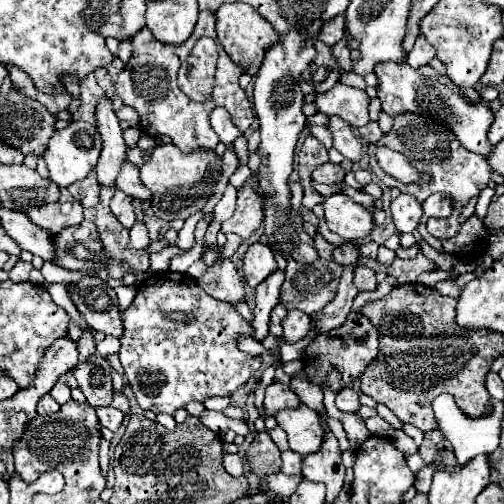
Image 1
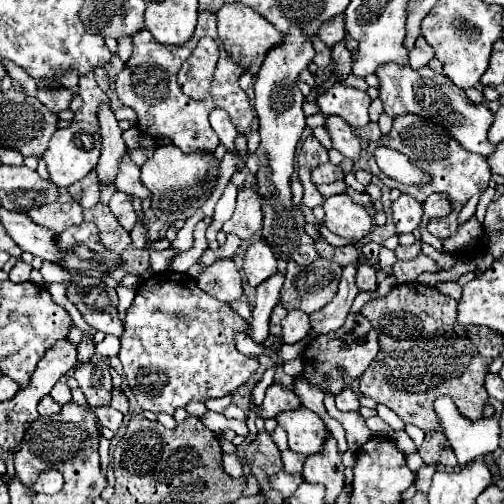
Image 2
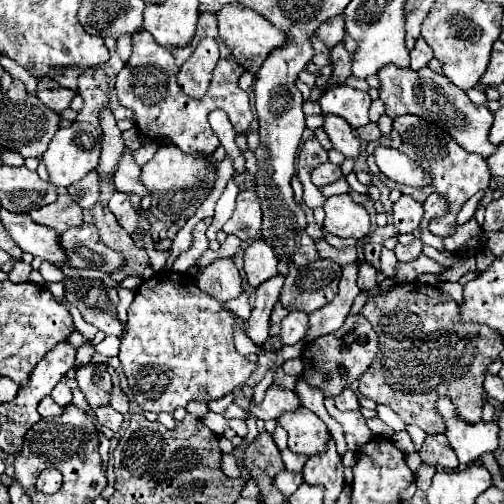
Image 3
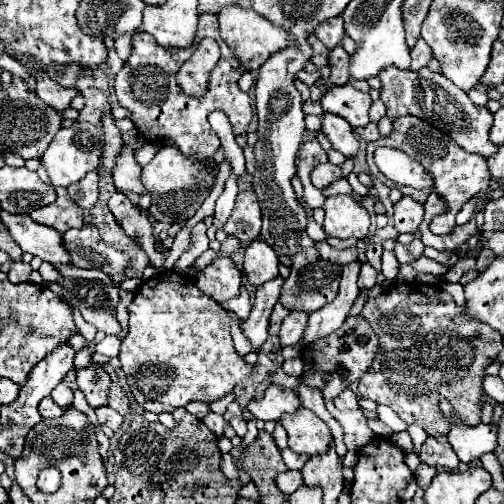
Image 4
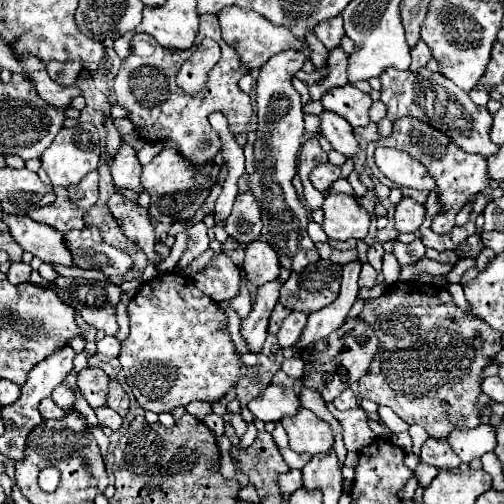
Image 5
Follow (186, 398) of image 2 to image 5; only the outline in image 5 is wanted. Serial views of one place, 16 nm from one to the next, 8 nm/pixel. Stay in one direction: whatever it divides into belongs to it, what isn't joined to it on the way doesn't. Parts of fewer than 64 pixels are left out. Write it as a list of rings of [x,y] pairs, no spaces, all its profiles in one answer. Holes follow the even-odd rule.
[[[178,272],[158,274],[158,278],[140,286],[138,294],[128,304],[130,318],[130,336],[122,344],[120,364],[126,374],[126,382],[136,396],[138,404],[150,412],[172,412],[176,406],[186,406],[194,400],[216,402],[228,394],[236,380],[242,380],[250,368],[244,368],[230,340],[230,334],[222,330],[226,324],[226,316],[222,308],[212,304],[204,292],[200,292],[192,278]]]

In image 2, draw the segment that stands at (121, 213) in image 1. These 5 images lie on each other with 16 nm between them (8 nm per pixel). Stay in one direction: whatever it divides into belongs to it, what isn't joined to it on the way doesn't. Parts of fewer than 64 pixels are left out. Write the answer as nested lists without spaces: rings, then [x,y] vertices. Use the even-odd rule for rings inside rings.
[[[114,192],[114,196],[110,198],[110,210],[112,214],[118,218],[118,222],[122,224],[122,228],[126,232],[132,232],[132,228],[138,224],[138,214],[132,208],[130,196],[124,192]]]

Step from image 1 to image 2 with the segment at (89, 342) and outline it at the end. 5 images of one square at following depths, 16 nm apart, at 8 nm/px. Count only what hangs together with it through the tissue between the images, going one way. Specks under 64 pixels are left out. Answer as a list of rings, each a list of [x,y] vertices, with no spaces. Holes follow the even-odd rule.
[[[84,336],[82,344],[78,346],[78,364],[88,362],[88,360],[92,358],[94,352],[96,352],[96,350],[94,350],[94,342],[92,342],[92,338],[86,338],[86,336]]]

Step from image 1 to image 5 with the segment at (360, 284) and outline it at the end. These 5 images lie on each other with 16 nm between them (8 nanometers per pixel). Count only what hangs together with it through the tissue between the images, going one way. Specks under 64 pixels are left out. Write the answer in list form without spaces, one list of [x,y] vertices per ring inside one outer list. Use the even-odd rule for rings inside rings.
[[[364,264],[362,266],[362,272],[360,272],[360,280],[358,280],[358,284],[360,286],[364,286],[364,288],[372,288],[374,284],[376,284],[376,270],[370,266],[370,264]]]

